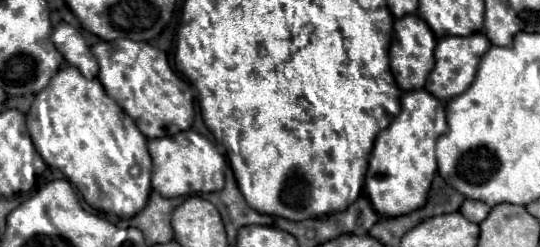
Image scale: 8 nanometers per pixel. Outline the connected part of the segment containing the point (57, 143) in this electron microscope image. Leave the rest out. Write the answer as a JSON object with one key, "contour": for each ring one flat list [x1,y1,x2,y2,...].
{"contour":[[70,65,60,69,52,77,50,87,34,97,26,125,42,159,50,168,62,171,94,209,108,215,132,217,146,205,152,173,146,137,106,95,98,79,88,81]]}

